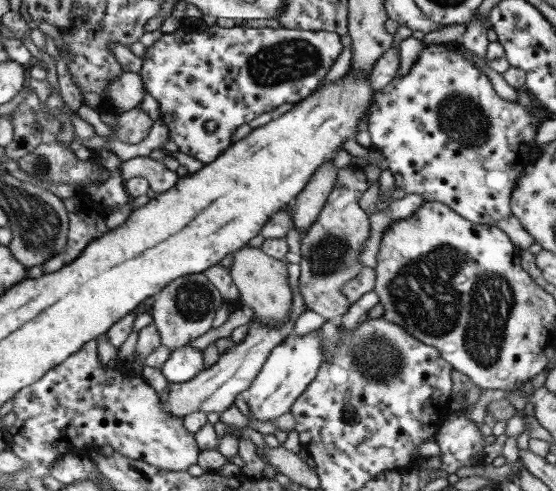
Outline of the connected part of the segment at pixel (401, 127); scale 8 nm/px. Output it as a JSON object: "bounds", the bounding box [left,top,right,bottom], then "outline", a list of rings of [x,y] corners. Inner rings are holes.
{"bounds":[367,44,540,224],"outline":[[[444,44],[424,45],[421,49],[421,53],[418,53],[417,59],[413,62],[411,68],[407,70],[407,73],[391,79],[385,87],[381,88],[376,93],[375,97],[376,99],[369,105],[367,131],[369,131],[371,146],[375,147],[381,155],[383,155],[385,161],[387,161],[387,169],[389,169],[393,176],[394,185],[397,185],[399,189],[403,189],[406,194],[415,193],[415,195],[419,195],[419,197],[423,199],[423,202],[437,201],[443,205],[447,205],[449,209],[452,209],[457,215],[463,217],[463,219],[476,224],[494,224],[501,218],[511,216],[509,196],[511,196],[513,186],[515,186],[517,178],[521,175],[529,159],[529,155],[535,148],[535,135],[540,125],[537,117],[529,114],[529,112],[525,110],[525,107],[518,102],[505,101],[505,99],[497,97],[497,93],[493,91],[491,83],[487,80],[483,72],[471,65],[469,61],[465,60],[459,51]]]}

